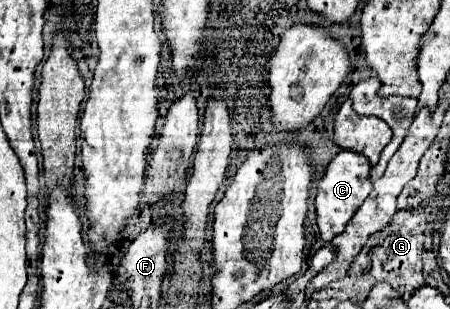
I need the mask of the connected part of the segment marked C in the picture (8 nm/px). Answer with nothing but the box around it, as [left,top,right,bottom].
[316,151,372,241]

